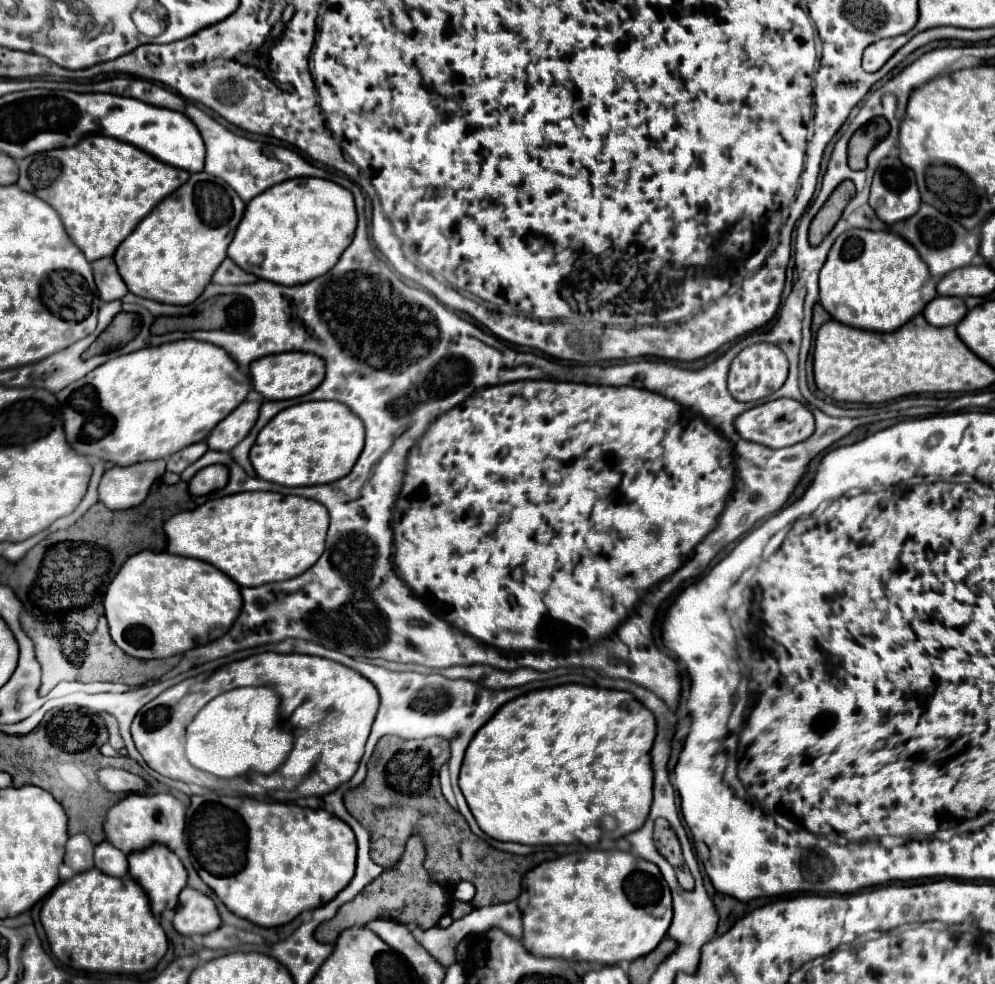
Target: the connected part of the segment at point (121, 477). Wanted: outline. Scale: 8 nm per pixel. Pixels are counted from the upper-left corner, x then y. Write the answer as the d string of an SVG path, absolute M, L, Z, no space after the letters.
M166 460L114 466L104 472L98 486L100 502L110 510L128 510L144 502L150 486L166 472Z

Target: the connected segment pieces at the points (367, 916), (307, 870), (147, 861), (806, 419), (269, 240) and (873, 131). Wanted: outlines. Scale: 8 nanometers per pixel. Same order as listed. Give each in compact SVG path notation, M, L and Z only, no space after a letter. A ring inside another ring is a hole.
M412 836L408 840L406 850L404 850L402 858L398 860L398 864L392 868L386 868L384 874L380 874L380 878L372 880L354 900L340 906L340 910L336 912L336 916L332 920L322 922L316 928L314 938L322 944L334 944L342 930L346 930L350 926L366 926L366 922L376 920L376 918L394 918L400 924L420 926L424 930L434 928L436 922L450 908L450 894L428 878L428 872L422 866L424 856L426 856L424 844L420 844L418 836ZM396 910L400 910L400 912L396 912Z
M222 796L222 804L244 820L248 828L248 862L242 872L216 878L198 870L230 912L258 926L282 926L300 912L328 904L352 880L356 866L356 838L324 808L300 808L288 802L262 802L250 796Z
M154 842L152 846L144 848L144 850L136 850L128 856L128 864L130 864L130 876L144 888L144 892L150 898L150 906L154 916L160 916L160 912L164 908L174 908L178 902L178 894L182 892L182 888L186 886L186 868L180 862L180 858L168 850L168 846L160 846L158 842Z
M780 398L780 400L772 400L772 402L766 402L766 404L754 406L754 408L746 410L744 414L740 414L736 418L736 430L746 440L764 444L768 448L784 448L784 446L798 444L798 442L802 442L802 440L806 440L814 434L814 416L798 400Z
M294 178L268 188L246 204L228 256L250 274L284 286L304 284L326 274L350 246L356 230L352 194L324 178Z
M874 118L856 134L850 138L848 144L848 166L852 170L864 170L866 168L866 156L884 136L888 134L888 122L884 118Z

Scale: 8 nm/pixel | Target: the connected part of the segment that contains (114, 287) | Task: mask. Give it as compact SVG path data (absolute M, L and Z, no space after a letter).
M114 258L96 260L92 264L92 270L94 270L96 286L98 286L98 292L100 292L102 300L106 300L106 302L118 300L118 298L122 298L128 292L126 282L120 278L120 274L116 270Z

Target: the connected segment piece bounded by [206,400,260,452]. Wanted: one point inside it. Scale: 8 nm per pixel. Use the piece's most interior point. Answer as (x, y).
(231, 431)

